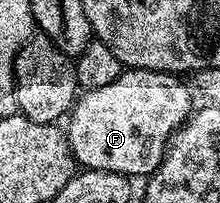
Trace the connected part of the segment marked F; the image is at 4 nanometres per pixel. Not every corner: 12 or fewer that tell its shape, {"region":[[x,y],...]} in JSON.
{"region":[[124,68],[65,121],[83,169],[146,179],[193,112],[174,73]]}

